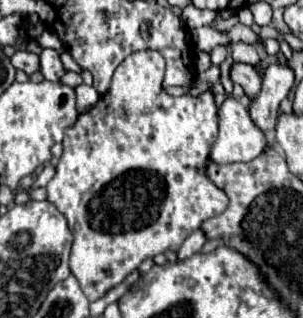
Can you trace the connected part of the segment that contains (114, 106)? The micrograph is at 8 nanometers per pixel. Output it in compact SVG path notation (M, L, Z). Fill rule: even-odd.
M145 49L145 51L131 53L117 67L117 71L113 75L111 89L105 95L101 95L101 99L87 113L81 113L77 117L75 125L65 131L63 155L59 159L59 165L55 167L57 173L47 185L47 201L51 201L67 217L67 223L69 223L73 235L75 235L75 241L73 241L73 247L71 247L71 273L77 277L77 281L79 281L79 285L81 285L81 289L83 289L83 293L87 295L89 301L99 299L101 295L105 295L107 289L111 289L113 285L119 285L133 269L137 269L141 265L143 259L165 253L167 249L177 251L179 245L195 229L199 229L205 219L223 213L225 207L227 207L227 201L229 201L227 195L219 187L215 187L209 181L209 177L205 175L209 151L211 151L211 145L215 143L215 137L217 137L217 107L215 107L215 101L213 101L213 93L203 93L203 97L171 97L161 87L163 73L165 73L165 61L163 61L163 55L159 51Z

